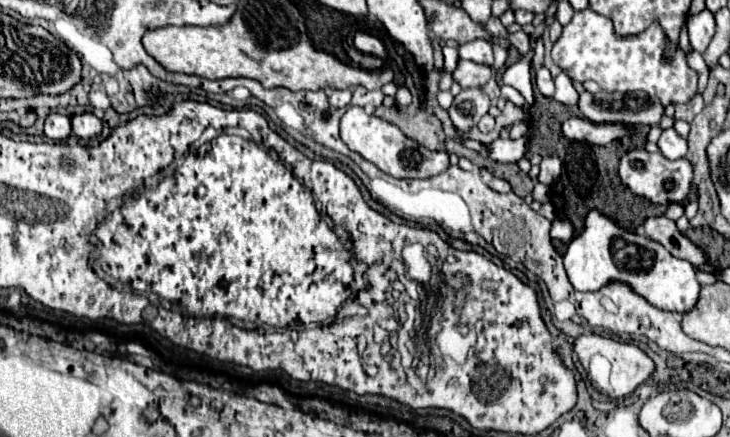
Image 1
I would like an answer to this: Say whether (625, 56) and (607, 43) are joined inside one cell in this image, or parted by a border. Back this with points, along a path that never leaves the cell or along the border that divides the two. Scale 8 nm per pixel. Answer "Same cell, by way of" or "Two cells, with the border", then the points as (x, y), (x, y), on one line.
Same cell, by way of (620, 44)

